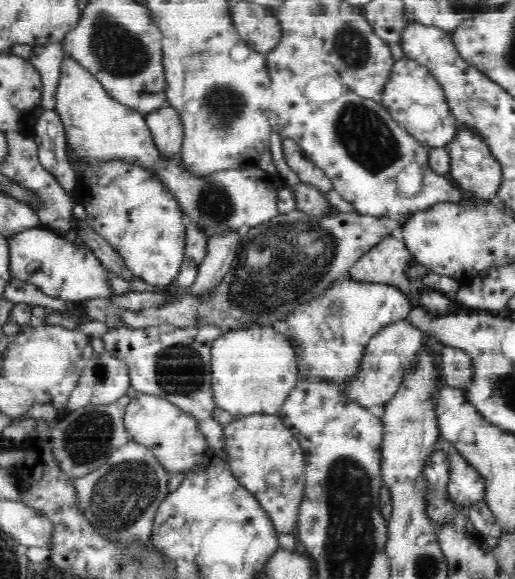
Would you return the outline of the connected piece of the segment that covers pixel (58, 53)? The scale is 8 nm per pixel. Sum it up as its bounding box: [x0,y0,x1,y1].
[29,44,66,110]

